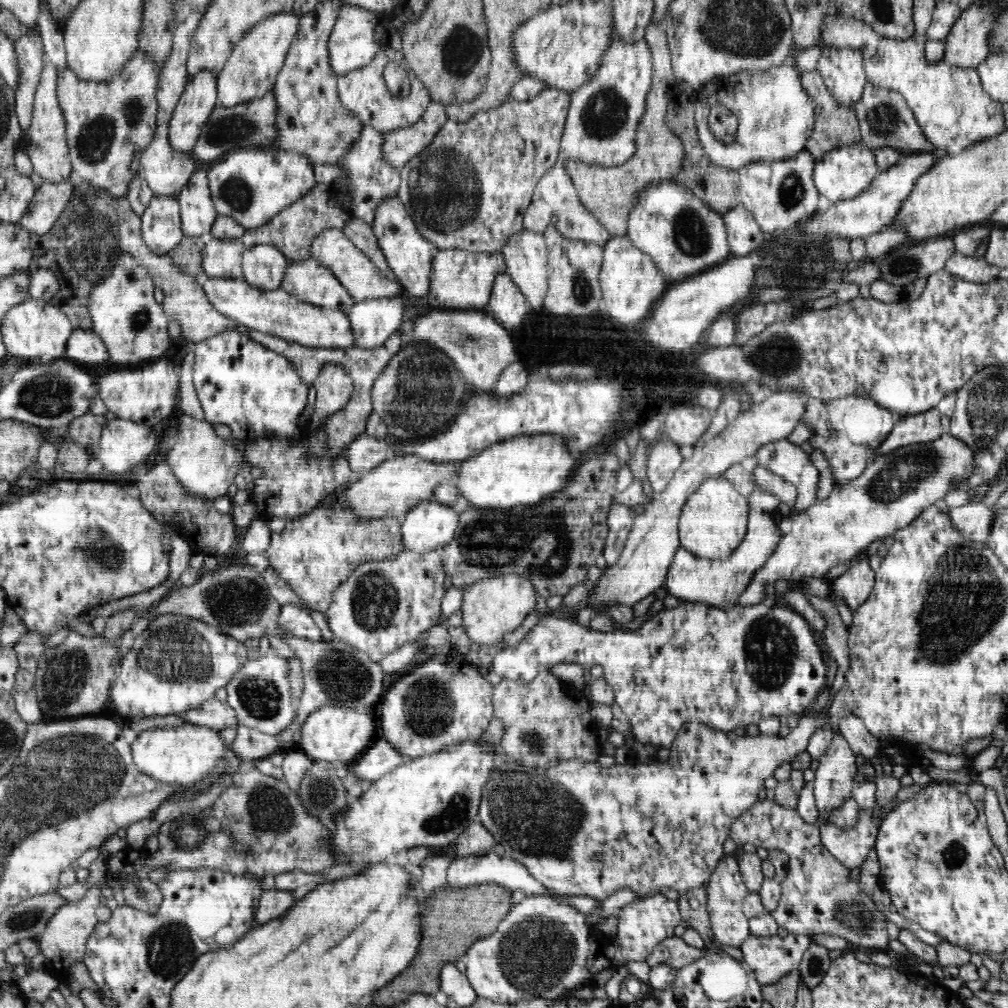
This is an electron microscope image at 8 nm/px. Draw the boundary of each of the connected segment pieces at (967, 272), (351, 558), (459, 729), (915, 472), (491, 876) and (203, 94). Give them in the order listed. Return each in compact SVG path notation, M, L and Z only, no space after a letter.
M958 252L950 256L944 267L950 274L975 283L987 283L995 280L999 277L1000 270L997 266L988 264L984 258L966 256Z
M313 507L306 515L287 521L281 533L271 534L266 558L270 566L311 609L325 613L334 591L362 563L383 561L404 551L401 520L364 519L352 511Z
M437 654L421 665L412 666L408 669L408 672L404 673L403 678L400 678L400 680L386 690L382 698L382 738L387 740L392 745L392 748L395 748L407 760L442 752L442 750L446 750L446 748L454 746L454 744L466 742L466 740L477 740L479 736L487 730L493 718L494 704L492 704L492 694L494 694L494 687L484 679L484 675L482 675L480 671L473 670L473 664L474 663L466 662L464 654L449 654L447 657Z
M948 433L929 443L909 444L878 456L858 478L836 486L824 500L818 499L803 511L791 512L790 532L782 535L777 549L753 574L738 604L750 606L769 601L769 595L775 592L776 580L785 580L794 586L811 577L824 577L830 568L851 560L871 543L894 535L938 498L944 499L962 479L969 479L975 471L973 461L970 445Z
M490 852L484 856L457 857L450 863L444 884L447 888L466 888L480 883L496 883L512 892L523 890L526 895L552 893L542 882L536 880L521 862L511 856L498 857L495 852Z
M202 70L185 86L169 122L168 138L175 152L193 152L210 113L219 105L217 76L211 70Z

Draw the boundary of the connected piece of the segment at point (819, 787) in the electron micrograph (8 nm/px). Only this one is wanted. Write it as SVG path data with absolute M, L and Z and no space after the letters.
M840 732L833 734L828 750L819 757L815 771L813 796L816 799L818 826L828 825L826 808L838 808L855 790L857 754Z

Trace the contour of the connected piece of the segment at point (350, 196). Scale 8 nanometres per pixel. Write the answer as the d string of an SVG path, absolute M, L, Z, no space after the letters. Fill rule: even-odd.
M363 125L358 142L352 144L352 148L342 156L342 160L336 166L343 168L347 176L340 181L335 181L333 186L340 192L345 209L361 218L366 224L373 226L374 216L378 206L389 197L396 197L401 184L401 174L393 168L386 157L382 155L382 136L373 126Z

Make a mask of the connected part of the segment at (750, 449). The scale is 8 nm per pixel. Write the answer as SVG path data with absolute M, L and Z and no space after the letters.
M769 391L766 398L760 403L751 403L748 410L741 411L738 418L731 422L720 434L706 440L701 440L694 450L694 454L690 458L683 459L682 464L677 468L669 483L662 491L653 493L651 501L645 504L644 512L637 514L634 517L632 528L628 534L626 544L620 553L619 559L612 565L606 564L603 569L603 575L595 582L593 589L587 595L587 608L590 608L596 613L602 613L608 606L614 604L625 604L632 607L638 604L642 598L655 593L660 593L664 589L666 575L674 558L674 553L677 552L680 544L678 521L688 496L698 490L698 487L707 478L724 475L726 470L734 464L740 465L744 459L755 456L762 446L772 443L787 436L799 424L799 420L805 411L805 402L807 396L799 394L799 392L786 391Z

